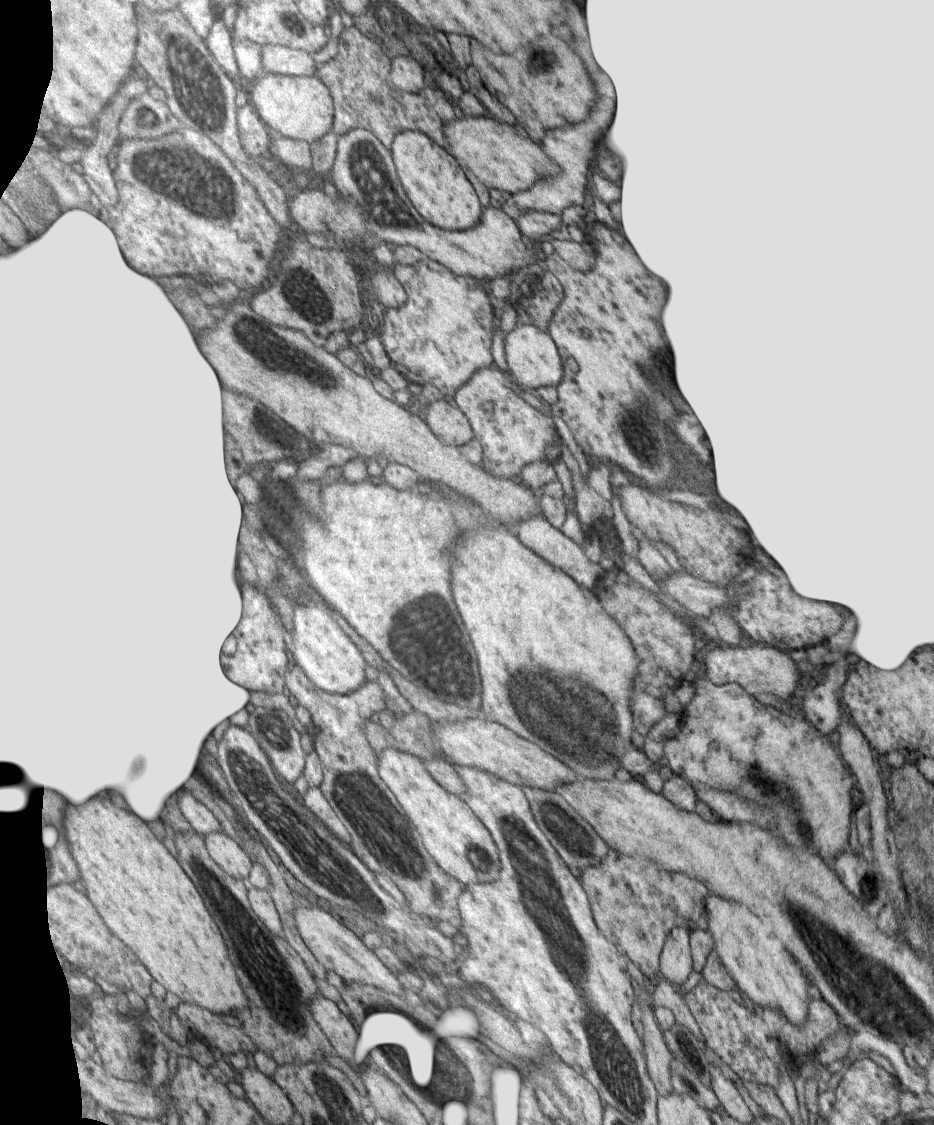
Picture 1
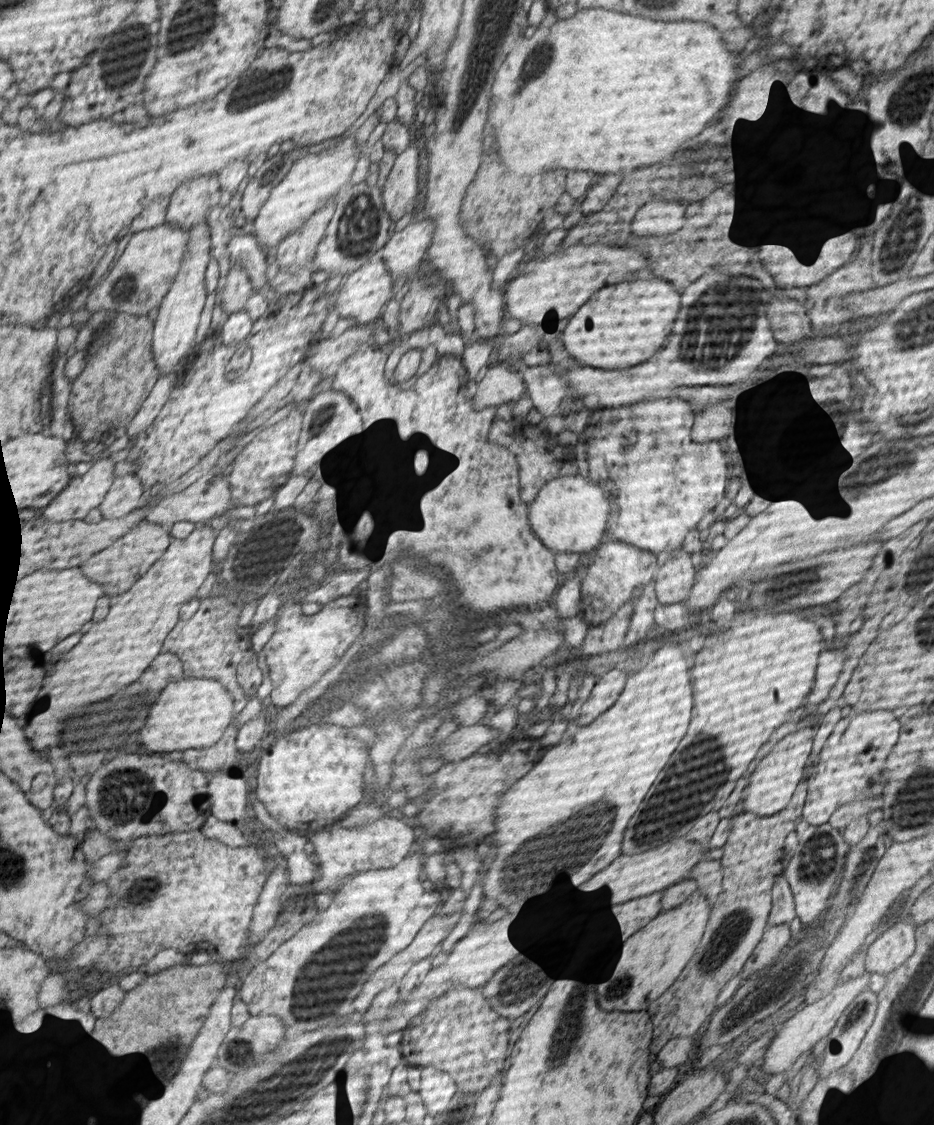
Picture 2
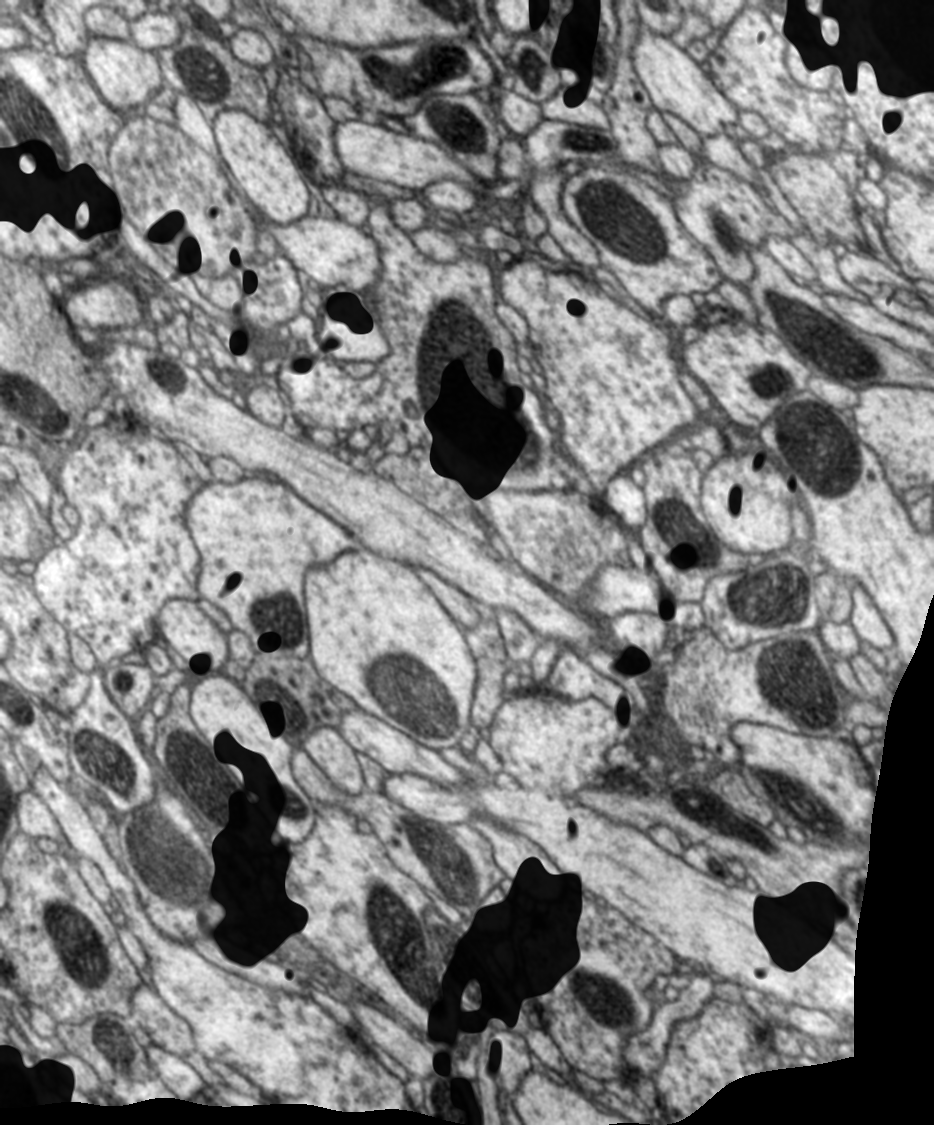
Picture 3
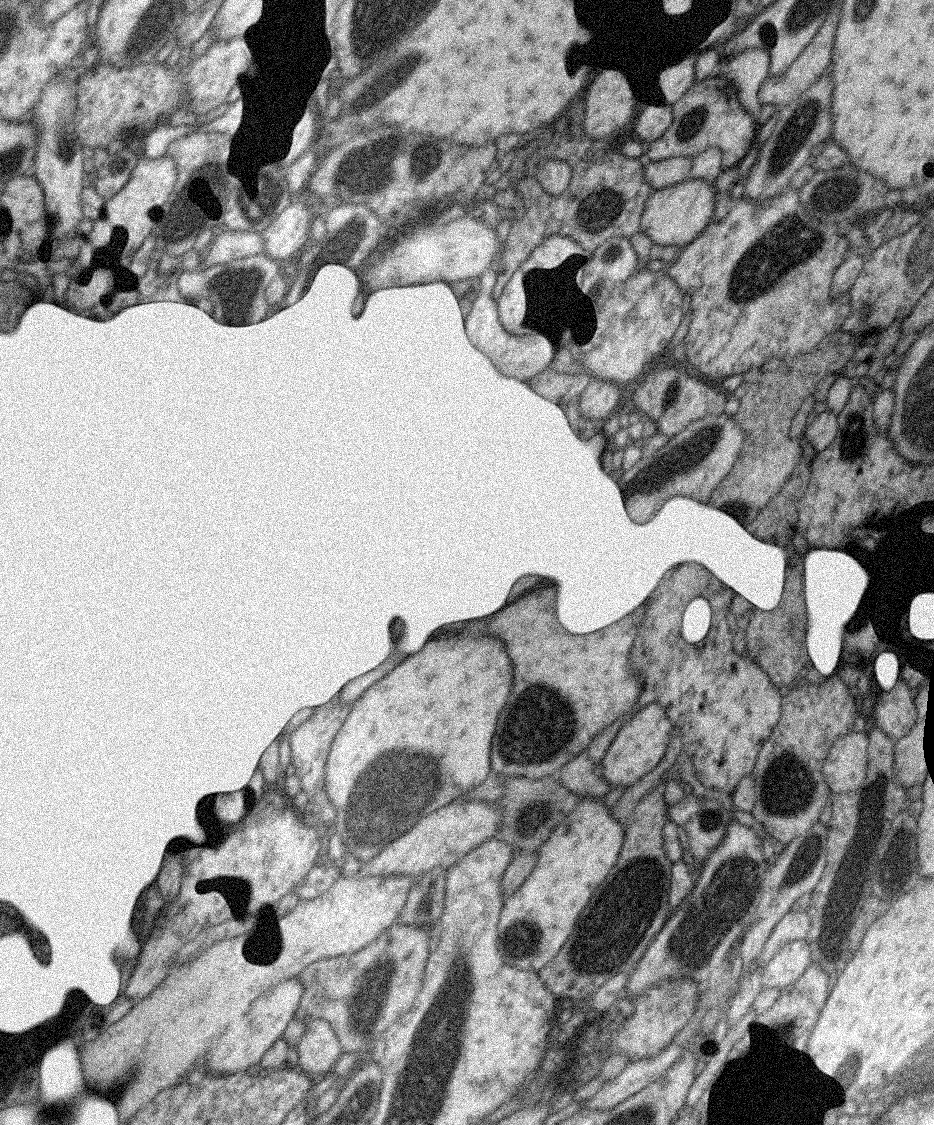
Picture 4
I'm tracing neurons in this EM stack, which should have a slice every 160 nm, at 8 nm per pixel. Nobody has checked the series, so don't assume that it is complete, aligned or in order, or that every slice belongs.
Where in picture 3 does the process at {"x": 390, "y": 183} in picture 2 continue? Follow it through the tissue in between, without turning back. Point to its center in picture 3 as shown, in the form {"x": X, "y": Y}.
{"x": 514, "y": 9}

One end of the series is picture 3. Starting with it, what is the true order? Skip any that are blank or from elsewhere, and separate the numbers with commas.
3, 4, 1, 2

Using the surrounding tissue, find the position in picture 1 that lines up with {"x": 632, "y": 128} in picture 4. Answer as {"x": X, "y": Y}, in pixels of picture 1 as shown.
{"x": 345, "y": 20}

